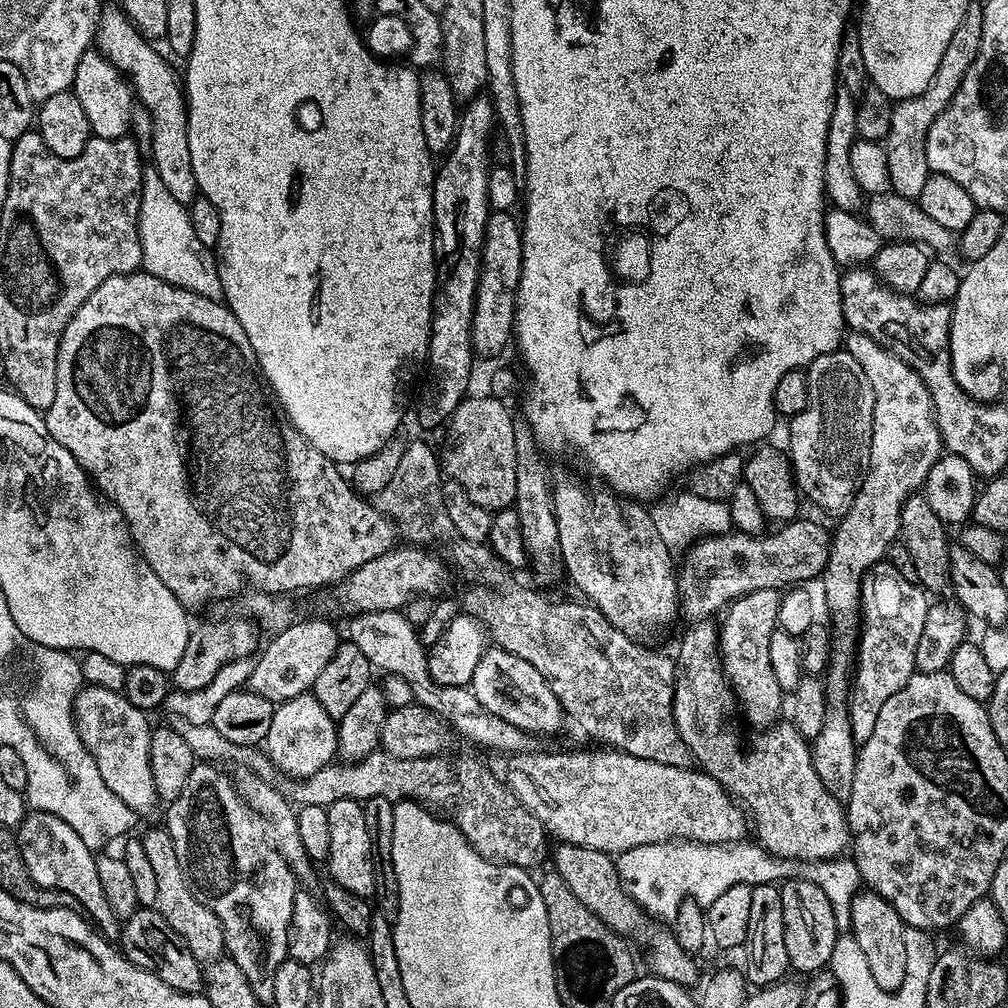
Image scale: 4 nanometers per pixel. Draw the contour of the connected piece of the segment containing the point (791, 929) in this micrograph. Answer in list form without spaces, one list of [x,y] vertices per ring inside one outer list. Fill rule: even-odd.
[[[788,878],[779,885],[782,894],[782,926],[786,930],[786,954],[789,965],[800,972],[815,974],[828,968],[830,954],[834,954],[834,942],[842,934],[841,928],[836,925],[834,918],[834,906],[830,906],[830,898],[826,898],[826,893],[822,891],[822,886],[818,886],[809,880],[799,878]]]

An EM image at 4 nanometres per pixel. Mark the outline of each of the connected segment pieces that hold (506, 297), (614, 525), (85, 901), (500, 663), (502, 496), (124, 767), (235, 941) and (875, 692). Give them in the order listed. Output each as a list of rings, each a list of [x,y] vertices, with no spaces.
[[[489,211],[484,235],[484,249],[480,263],[480,281],[476,291],[476,305],[472,319],[472,350],[477,357],[496,356],[507,344],[514,340],[516,326],[516,291],[522,278],[522,224],[519,219],[512,217],[511,211]]]
[[[568,474],[552,484],[552,505],[558,526],[565,577],[593,607],[603,614],[612,628],[632,639],[645,639],[646,628],[658,628],[679,615],[679,577],[674,554],[666,547],[655,527],[649,509],[639,501],[620,497],[604,486],[592,490]]]
[[[29,811],[20,823],[18,843],[26,862],[26,870],[39,888],[53,888],[59,892],[74,894],[83,915],[103,935],[109,938],[119,937],[122,922],[114,914],[114,910],[110,910],[110,902],[102,890],[93,849],[88,848],[86,842],[82,842],[82,838],[78,838],[78,834],[74,834],[74,830],[66,826],[66,822],[49,812]]]
[[[492,646],[485,651],[478,666],[474,666],[474,678],[470,687],[478,702],[482,702],[482,706],[490,710],[490,714],[496,714],[498,718],[510,722],[510,726],[518,726],[518,730],[523,732],[543,738],[566,724],[566,713],[554,690],[550,690],[548,679],[538,674],[538,670],[530,666],[530,662],[518,658],[518,654],[507,652],[505,648]]]
[[[491,394],[465,396],[464,401],[459,404],[448,420],[446,425],[448,437],[444,440],[444,452],[442,448],[438,456],[443,475],[449,480],[458,482],[458,486],[462,486],[462,490],[466,490],[466,494],[470,494],[472,502],[493,514],[501,512],[504,508],[513,507],[518,490],[518,458],[514,446],[517,421],[512,420],[512,412],[506,405],[508,404],[503,399]]]
[[[99,684],[81,687],[74,705],[76,729],[102,774],[102,782],[137,817],[144,818],[155,810],[158,797],[154,790],[154,774],[150,774],[150,738],[153,725],[148,724],[149,713],[131,705],[123,691],[104,689]]]
[[[198,762],[192,767],[190,778],[186,778],[186,786],[182,786],[182,794],[178,794],[178,798],[174,798],[167,805],[166,827],[170,838],[174,838],[178,862],[197,900],[205,908],[214,910],[218,922],[222,922],[227,955],[242,966],[242,970],[252,982],[254,994],[258,994],[258,998],[268,1006],[274,998],[274,970],[283,960],[289,959],[288,927],[292,921],[298,881],[282,854],[272,844],[264,821],[255,815],[251,806],[240,797],[233,777],[219,772],[216,767],[212,762]]]
[[[887,560],[880,561],[864,575],[860,587],[861,629],[857,641],[858,663],[854,668],[854,683],[850,688],[848,713],[852,719],[852,736],[862,742],[874,734],[878,710],[916,672],[916,654],[926,610],[930,603],[920,584],[898,574]]]

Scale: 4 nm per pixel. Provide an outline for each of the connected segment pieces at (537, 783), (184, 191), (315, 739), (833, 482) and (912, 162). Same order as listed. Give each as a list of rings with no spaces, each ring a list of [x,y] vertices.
[[[602,750],[604,752],[518,752],[507,757],[508,765],[502,771],[503,783],[511,788],[512,793],[519,798],[522,806],[538,818],[545,833],[551,834],[557,841],[573,844],[574,846],[586,846],[590,850],[602,850],[609,854],[619,854],[630,850],[634,846],[646,846],[647,844],[659,844],[665,840],[692,840],[696,844],[735,844],[743,841],[744,828],[746,832],[746,813],[737,801],[728,795],[728,791],[718,783],[716,779],[703,770],[695,767],[679,768],[678,766],[666,766],[662,762],[650,762],[646,758],[634,758],[625,752],[615,750]]]
[[[105,3],[100,10],[100,17],[96,22],[96,37],[94,39],[95,47],[111,62],[111,64],[117,68],[120,72],[124,73],[129,85],[134,89],[135,99],[145,108],[147,119],[152,121],[152,143],[150,145],[150,151],[152,151],[152,160],[150,156],[151,167],[155,168],[158,178],[162,178],[163,184],[166,186],[166,190],[170,190],[170,194],[174,194],[174,198],[178,198],[178,202],[184,204],[185,206],[192,203],[198,195],[198,189],[196,186],[196,179],[194,178],[194,165],[190,162],[190,134],[188,133],[188,99],[184,97],[184,81],[182,79],[181,73],[179,71],[175,72],[174,69],[168,65],[169,57],[165,55],[163,51],[159,52],[159,47],[153,46],[147,38],[140,33],[137,28],[129,22],[126,18],[126,14],[119,8],[115,3],[108,4]]]
[[[311,691],[277,703],[274,722],[270,722],[270,734],[266,741],[267,754],[277,773],[288,778],[303,778],[318,774],[318,770],[333,763],[338,756],[336,726],[337,721],[322,710],[322,702],[318,702]]]
[[[846,350],[827,352],[818,358],[814,358],[812,363],[808,365],[806,371],[808,373],[808,401],[806,402],[806,410],[802,410],[802,414],[791,417],[789,424],[792,425],[788,428],[788,448],[786,447],[786,452],[791,459],[792,471],[795,475],[799,491],[805,497],[808,495],[822,511],[833,512],[833,517],[839,518],[850,510],[850,506],[854,502],[854,498],[860,489],[860,483],[864,481],[864,475],[868,473],[870,438],[872,437],[872,423],[874,422],[874,386],[870,386],[870,378],[866,378],[862,366],[858,366],[858,361]]]
[[[979,7],[969,8],[966,18],[954,30],[954,38],[950,38],[950,46],[946,46],[946,54],[942,54],[942,62],[938,62],[938,70],[934,70],[934,78],[930,78],[930,86],[922,90],[914,98],[906,98],[893,103],[890,114],[890,130],[883,140],[886,150],[886,162],[890,170],[891,191],[898,196],[919,197],[922,186],[926,186],[930,169],[926,162],[924,143],[926,134],[942,110],[950,106],[958,86],[962,86],[962,78],[966,78],[966,70],[970,70],[970,62],[974,62],[974,54],[978,52],[982,38],[982,11]]]

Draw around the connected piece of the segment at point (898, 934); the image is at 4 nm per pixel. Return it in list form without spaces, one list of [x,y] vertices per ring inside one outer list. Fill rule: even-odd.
[[[861,890],[856,893],[850,910],[852,927],[850,934],[858,946],[862,946],[862,954],[866,954],[866,962],[870,965],[870,974],[874,974],[874,982],[882,986],[882,990],[896,992],[898,986],[906,978],[906,934],[908,928],[904,919],[894,910],[886,898],[877,892]]]

